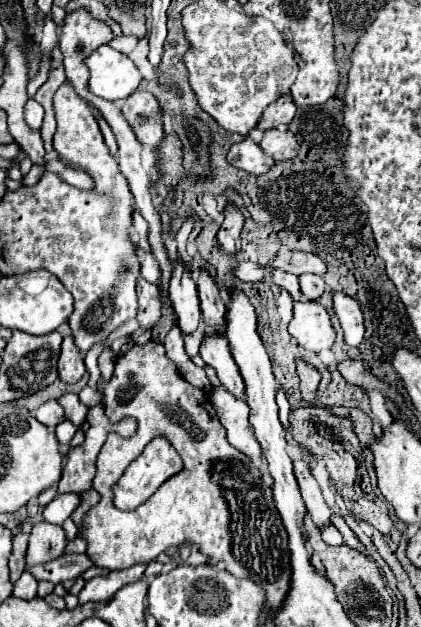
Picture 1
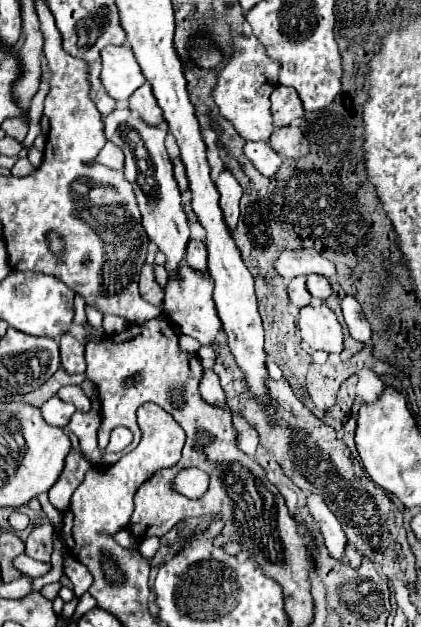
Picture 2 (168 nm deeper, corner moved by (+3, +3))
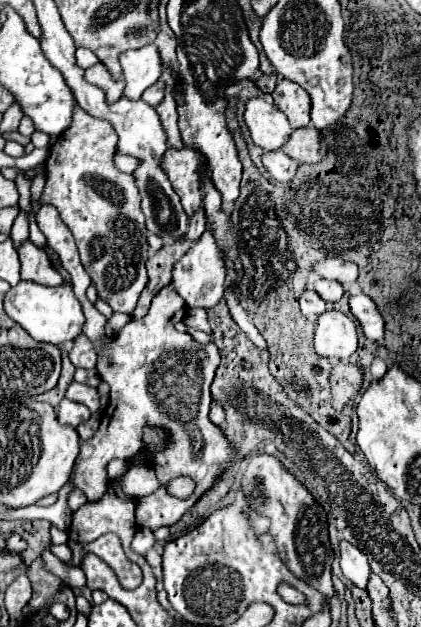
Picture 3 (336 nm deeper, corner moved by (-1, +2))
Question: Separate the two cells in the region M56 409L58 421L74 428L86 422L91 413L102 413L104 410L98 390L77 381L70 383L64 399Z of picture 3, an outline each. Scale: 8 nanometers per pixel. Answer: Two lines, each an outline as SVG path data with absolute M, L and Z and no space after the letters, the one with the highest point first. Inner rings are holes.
M72 381L67 388L65 398L86 405L90 409L90 413L102 413L104 408L100 402L99 392L96 388L86 384L80 384Z
M64 397L62 402L56 407L58 421L61 424L77 428L79 424L86 422L90 416L90 409L86 405Z

